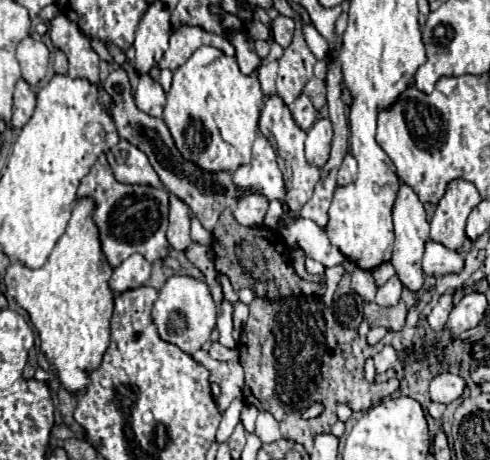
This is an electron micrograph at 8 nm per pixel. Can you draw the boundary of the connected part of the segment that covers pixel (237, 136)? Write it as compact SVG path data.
M200 46L186 64L174 70L162 118L186 160L208 172L234 172L251 160L262 106L262 90L256 74L244 76L236 58L212 46Z

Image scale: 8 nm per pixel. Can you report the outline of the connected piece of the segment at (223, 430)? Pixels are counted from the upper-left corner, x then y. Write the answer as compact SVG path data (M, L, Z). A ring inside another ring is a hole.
M236 398L230 404L230 408L222 414L222 422L220 422L220 428L218 428L218 434L216 434L216 442L218 444L222 444L222 442L226 442L230 438L232 430L240 422L240 410L242 410L242 406L244 406L244 400L242 398Z

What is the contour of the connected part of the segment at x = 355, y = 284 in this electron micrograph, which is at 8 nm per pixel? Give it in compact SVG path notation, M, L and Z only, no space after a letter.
M356 268L352 272L352 290L364 298L364 302L372 302L376 296L376 284L372 278L372 272Z

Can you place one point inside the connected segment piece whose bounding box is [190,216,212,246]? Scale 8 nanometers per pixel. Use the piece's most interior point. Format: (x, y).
(198, 233)

